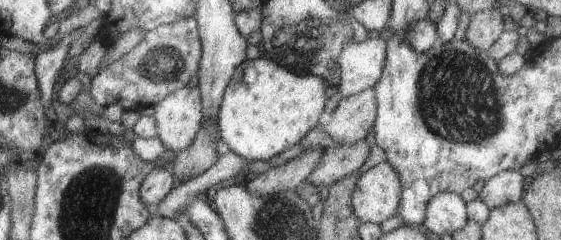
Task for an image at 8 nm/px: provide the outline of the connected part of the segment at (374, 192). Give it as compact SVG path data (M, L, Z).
M379 162L359 174L351 194L351 212L359 224L381 224L383 220L395 216L401 190L399 174L387 162Z

